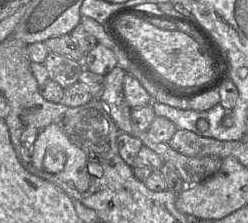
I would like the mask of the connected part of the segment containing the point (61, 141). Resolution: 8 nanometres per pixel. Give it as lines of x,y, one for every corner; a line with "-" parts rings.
50,124
44,129
42,129
35,137
32,145
29,145
29,152
30,152
30,146
31,146
31,155
30,160
32,165
37,168
38,170
45,171
51,174
54,174
56,177
58,177
60,180
62,180
65,183
73,182
75,179
75,176
79,172
87,172
87,156
85,152
74,145
71,140
68,138
68,136
65,134
65,132
57,125
57,124

